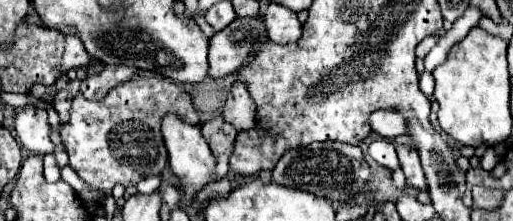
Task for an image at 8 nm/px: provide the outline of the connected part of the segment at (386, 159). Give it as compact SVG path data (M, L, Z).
M372 141L370 145L370 153L374 159L378 159L380 165L388 167L388 169L398 169L398 157L396 157L396 149L390 141Z

